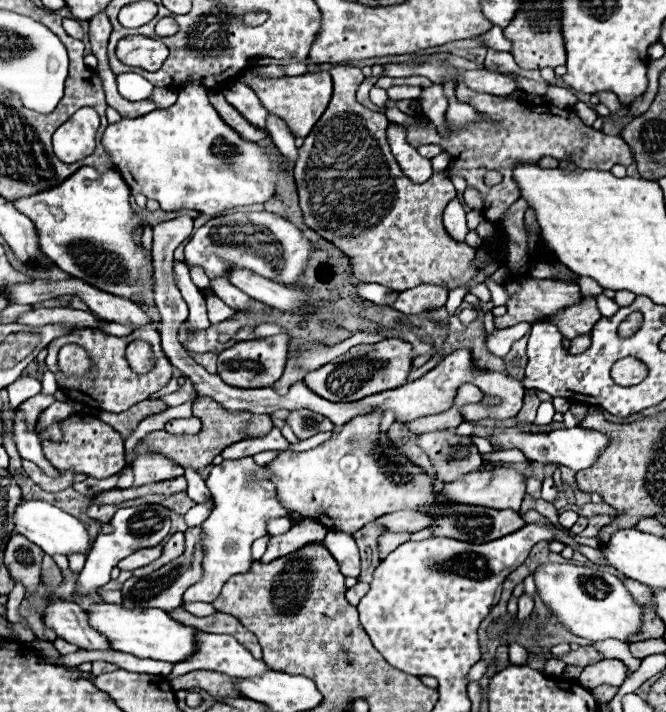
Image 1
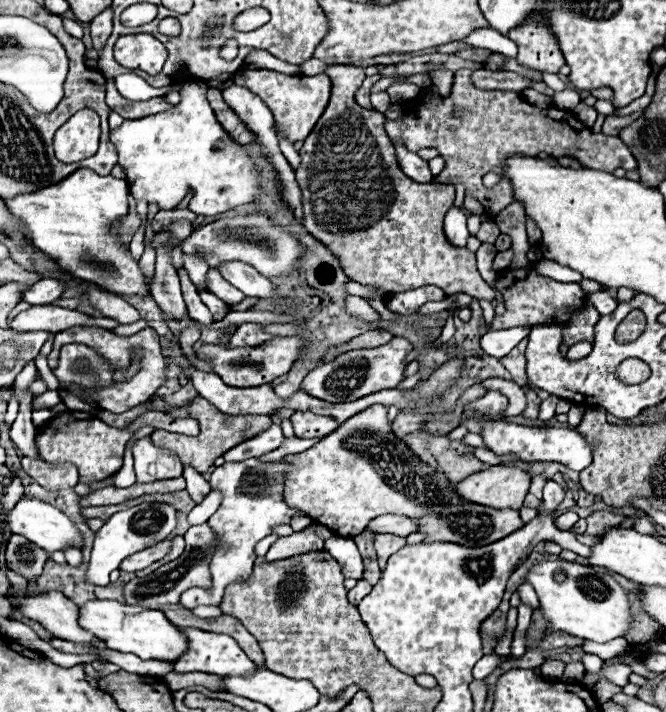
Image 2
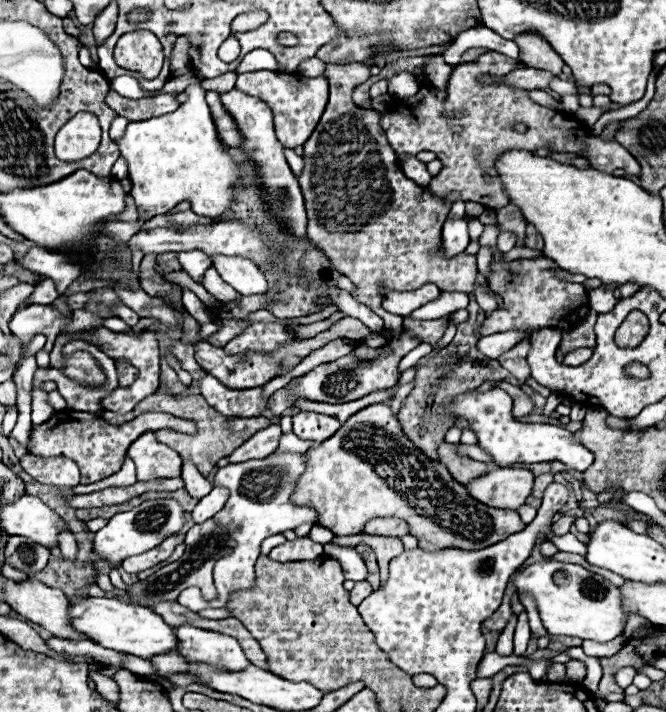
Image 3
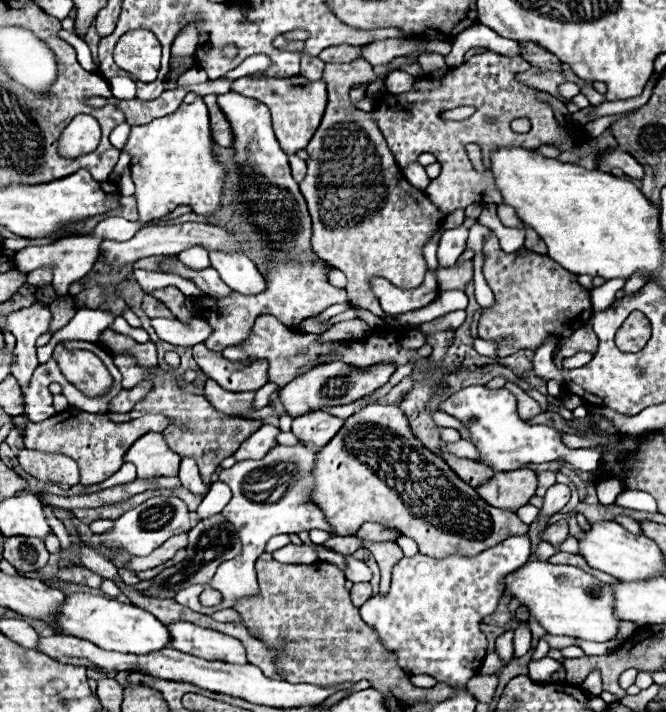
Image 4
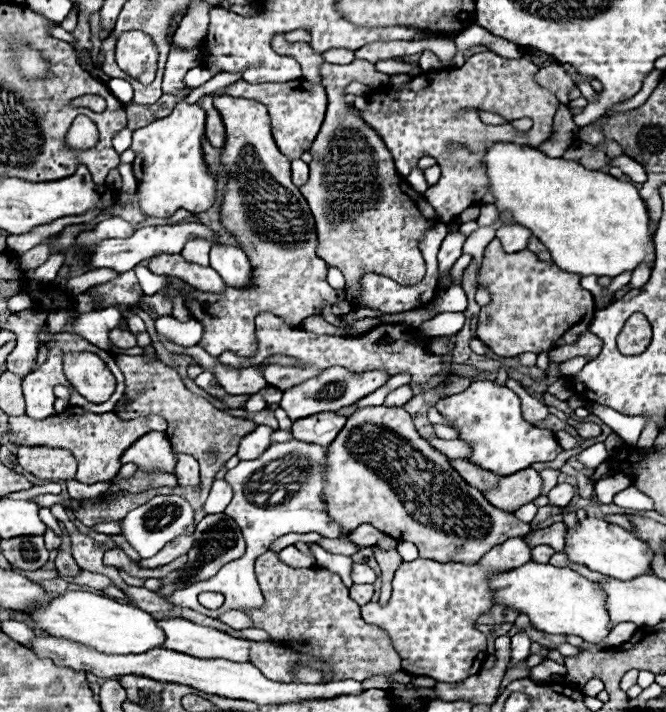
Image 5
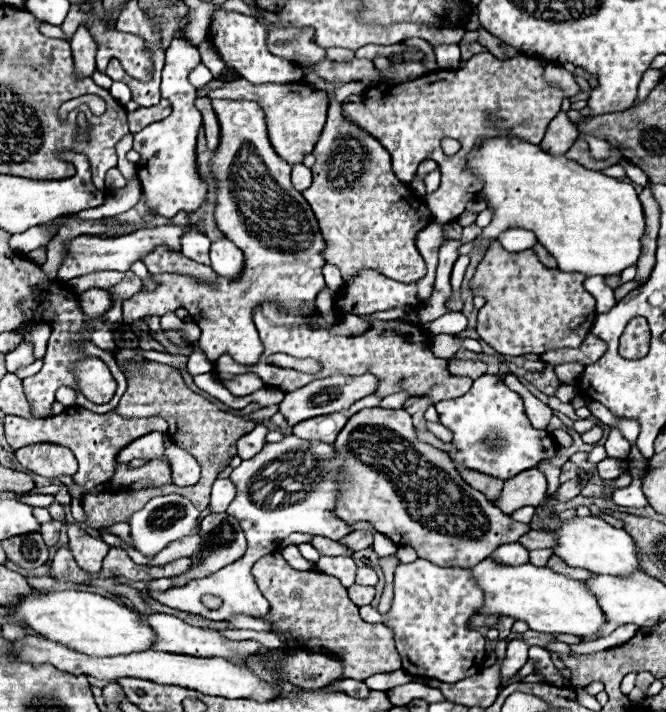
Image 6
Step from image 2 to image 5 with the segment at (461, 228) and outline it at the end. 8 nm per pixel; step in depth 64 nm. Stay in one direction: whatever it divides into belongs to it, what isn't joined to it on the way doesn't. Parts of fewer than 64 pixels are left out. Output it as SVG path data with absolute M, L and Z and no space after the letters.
M448 232L446 234L446 238L442 240L442 246L440 246L440 252L438 252L440 276L444 276L444 272L448 272L454 266L454 262L462 254L464 240L466 240L466 236L462 232Z

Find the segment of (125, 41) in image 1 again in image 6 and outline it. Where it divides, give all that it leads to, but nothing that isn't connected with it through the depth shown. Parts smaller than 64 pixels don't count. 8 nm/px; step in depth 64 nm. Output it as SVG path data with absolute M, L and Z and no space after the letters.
M72 4L72 6L70 6L70 12L68 12L68 16L66 16L66 20L62 22L60 28L64 30L66 38L72 38L72 34L76 32L78 26L86 26L86 28L90 30L90 34L94 36L94 40L98 42L96 68L98 68L100 72L104 72L104 68L108 66L108 60L110 60L110 58L118 58L128 76L132 76L132 78L136 78L136 80L140 80L140 82L152 80L152 72L154 72L154 70L152 70L152 68L154 68L154 66L152 66L152 54L150 54L150 50L146 48L145 42L140 36L118 32L118 30L114 30L114 28L108 24L108 20L96 20L96 18L90 16L88 12L82 12L80 6Z

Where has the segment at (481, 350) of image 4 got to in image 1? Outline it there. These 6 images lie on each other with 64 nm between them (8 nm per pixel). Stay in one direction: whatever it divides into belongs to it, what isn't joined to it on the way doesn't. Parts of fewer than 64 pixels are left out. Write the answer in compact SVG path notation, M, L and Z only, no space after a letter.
M520 322L520 324L516 324L516 326L502 328L502 330L486 336L486 346L488 346L488 350L490 350L492 354L496 354L496 356L506 356L508 350L510 350L510 346L512 346L518 338L522 338L528 330L530 330L530 324L528 324L528 322Z

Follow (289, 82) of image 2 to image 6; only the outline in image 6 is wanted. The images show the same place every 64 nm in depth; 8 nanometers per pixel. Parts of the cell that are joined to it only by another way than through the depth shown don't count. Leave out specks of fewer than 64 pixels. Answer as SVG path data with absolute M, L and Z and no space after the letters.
M244 78L226 82L222 88L212 90L208 94L212 100L214 98L230 98L230 100L254 100L258 102L268 120L268 134L272 140L272 146L276 148L278 156L284 156L288 164L298 164L306 154L312 152L316 146L316 140L320 138L320 132L324 128L326 120L326 110L328 110L328 100L326 92L312 88L310 84L304 82L290 82L290 84L250 84Z

